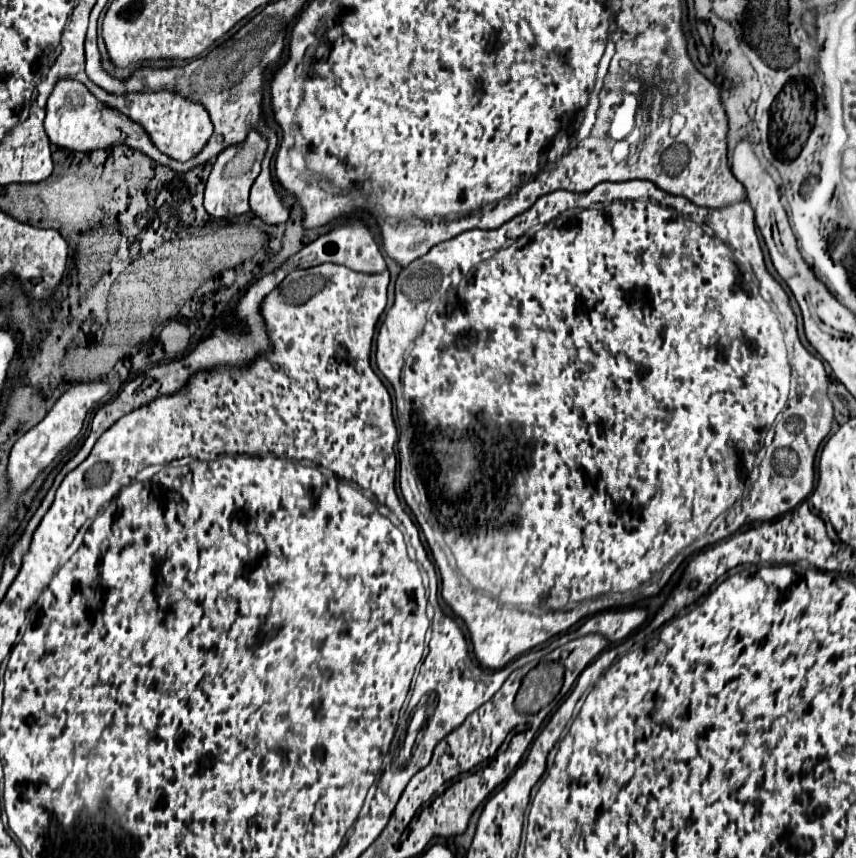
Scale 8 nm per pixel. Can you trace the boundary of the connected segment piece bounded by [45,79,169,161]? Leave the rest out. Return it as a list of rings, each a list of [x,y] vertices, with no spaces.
[[[61,79],[55,83],[47,99],[45,131],[51,143],[71,151],[93,151],[93,149],[105,149],[109,145],[123,143],[133,149],[139,149],[141,153],[149,155],[153,161],[169,159],[155,145],[151,145],[151,139],[143,127],[139,127],[135,121],[131,121],[127,115],[119,113],[117,109],[111,109],[105,103],[99,103],[99,99],[93,97],[93,93],[89,93],[89,89],[75,79]]]

